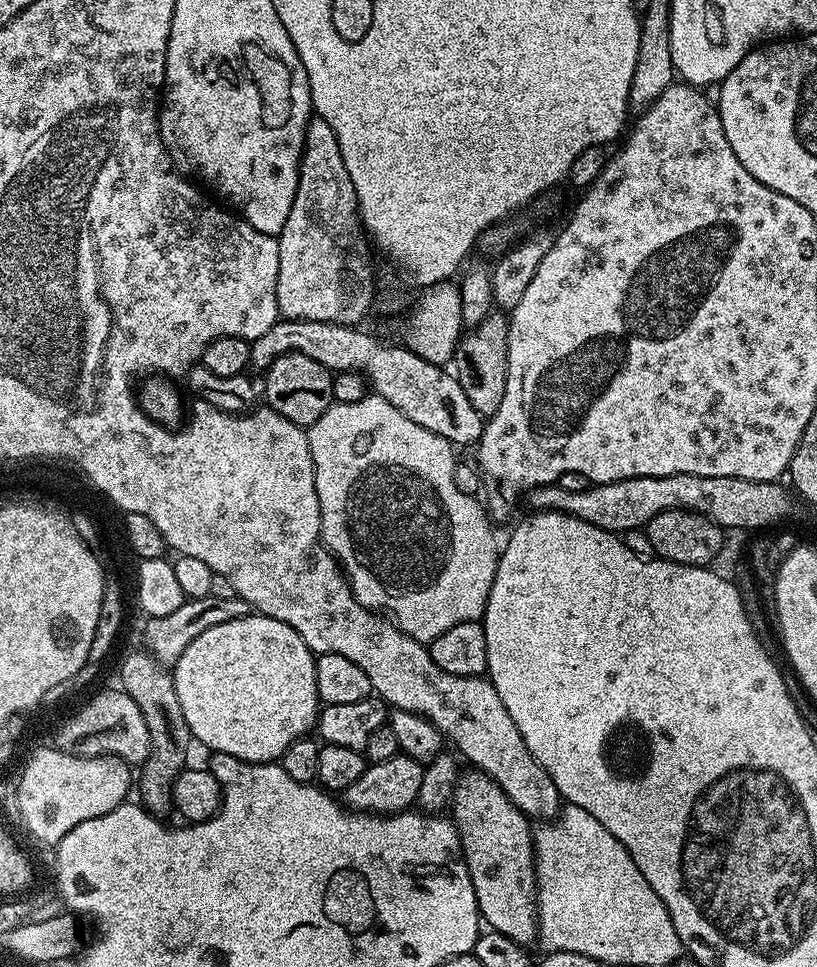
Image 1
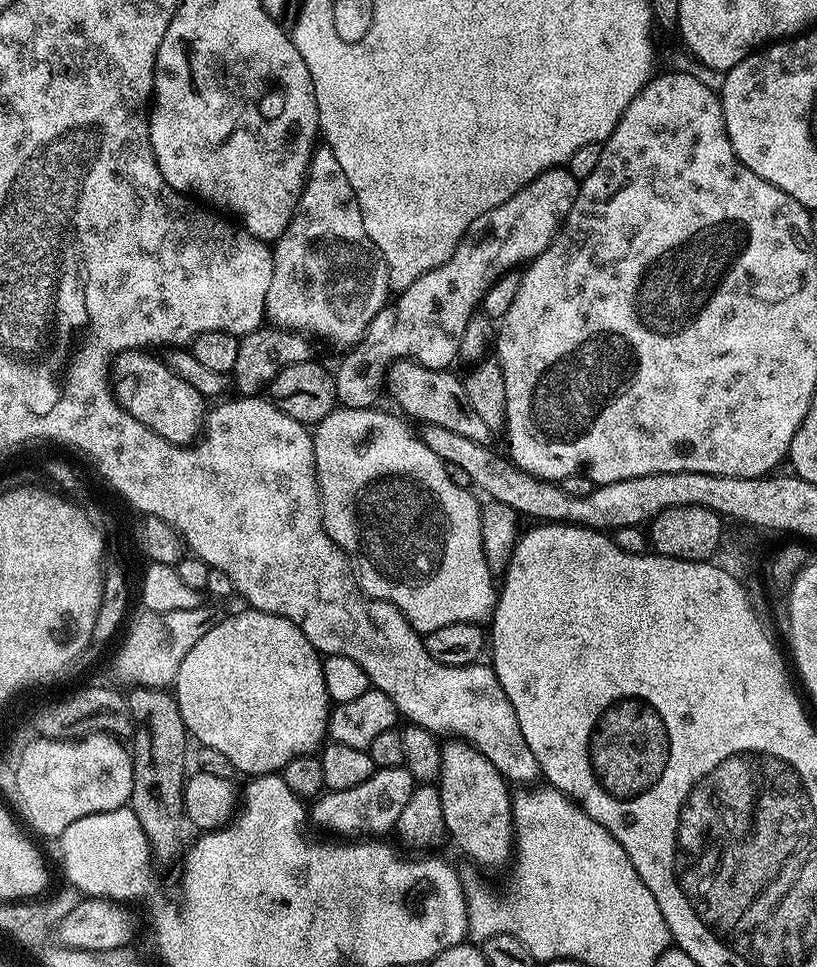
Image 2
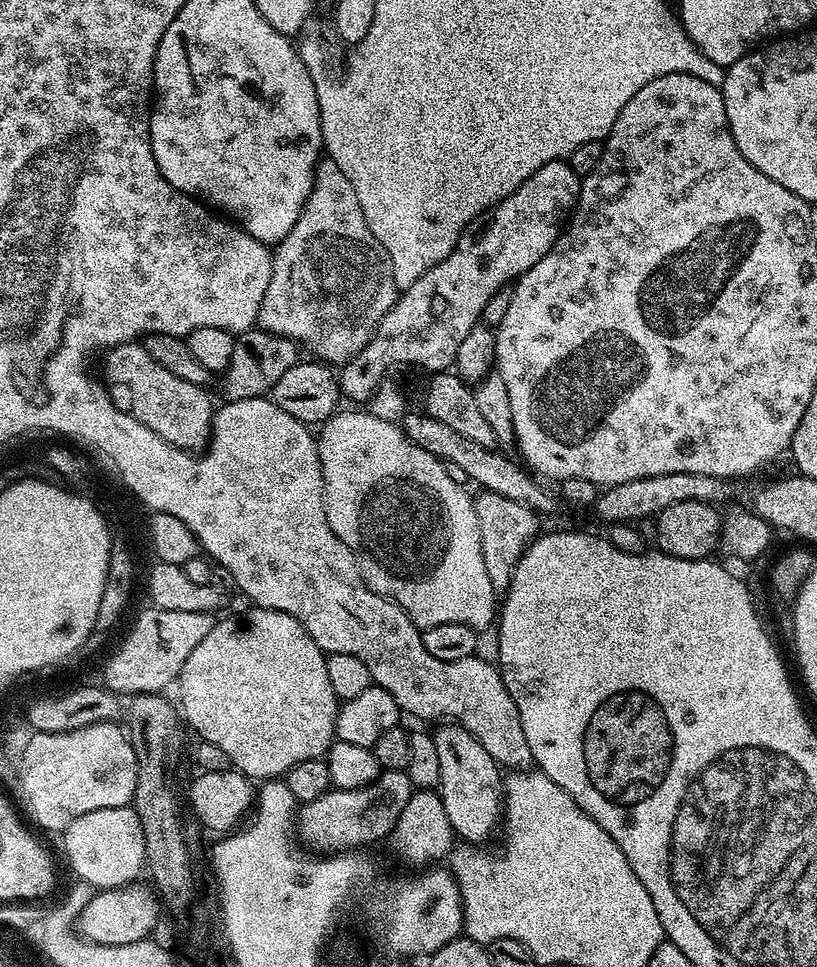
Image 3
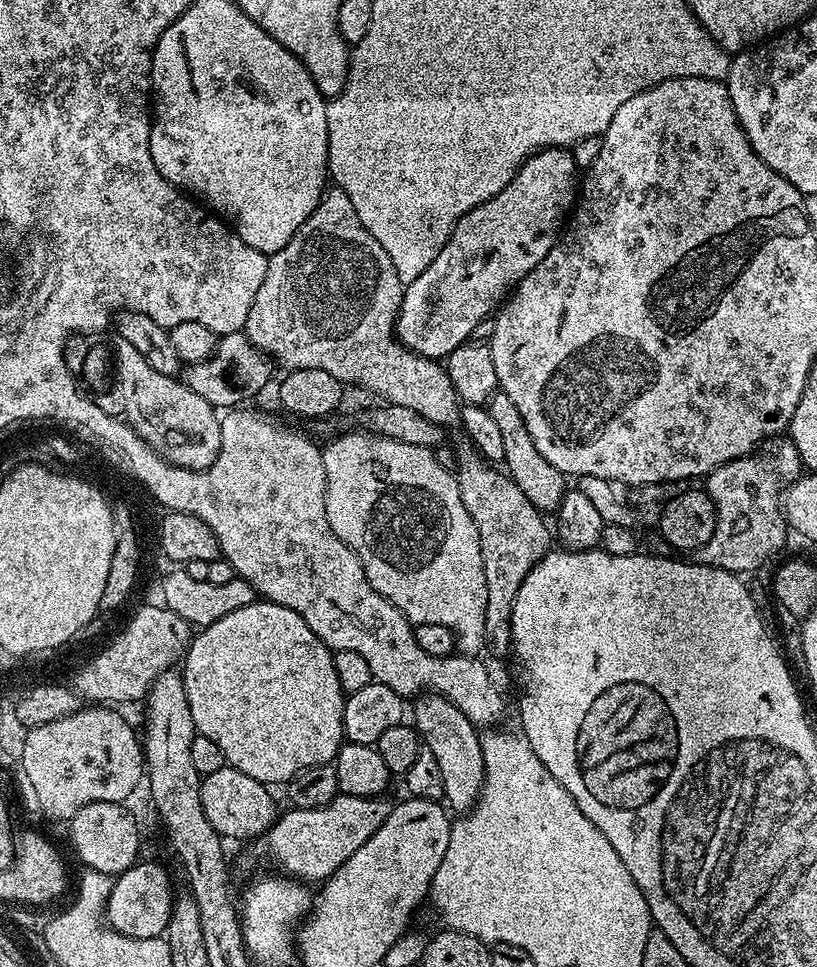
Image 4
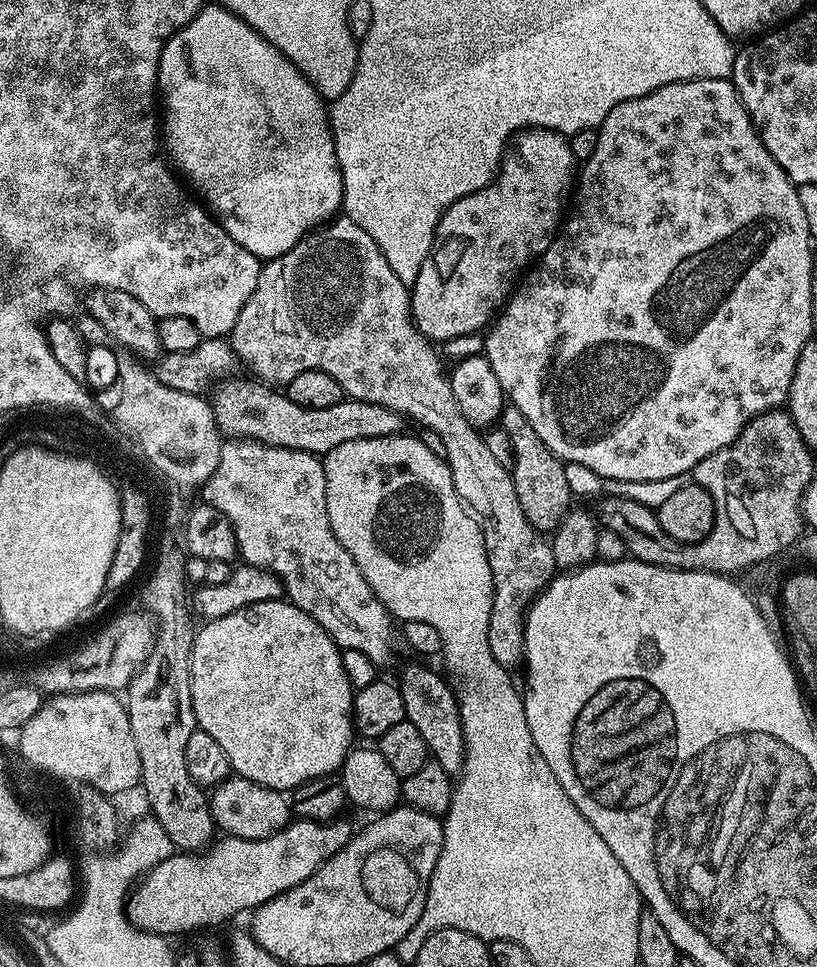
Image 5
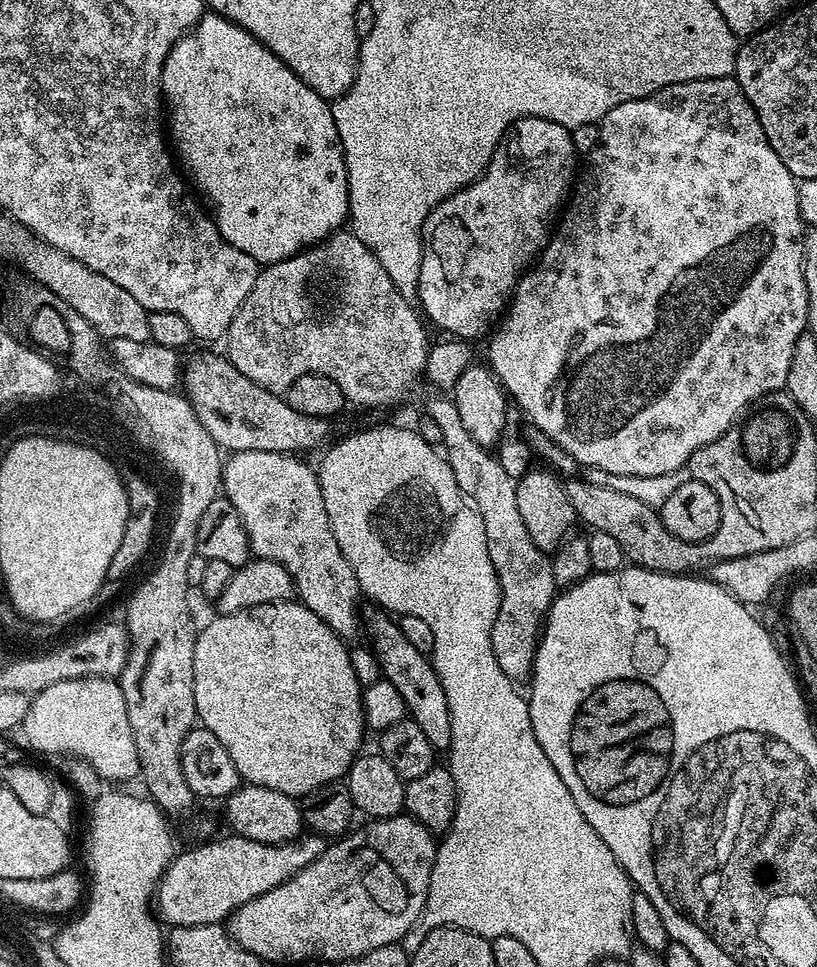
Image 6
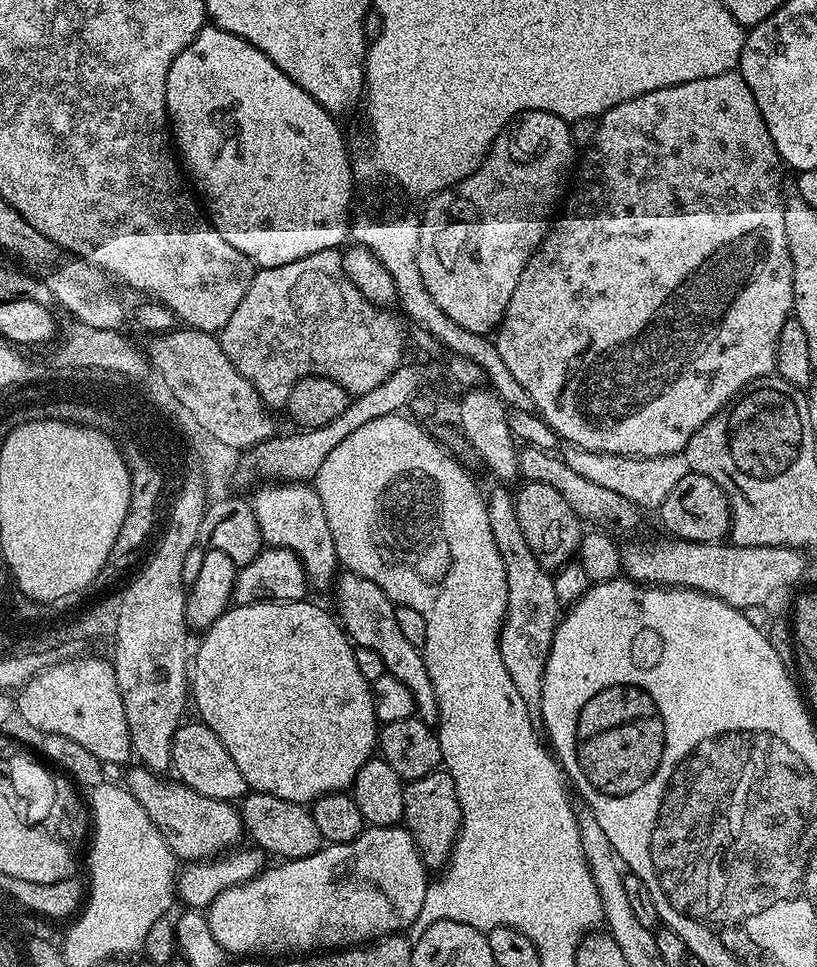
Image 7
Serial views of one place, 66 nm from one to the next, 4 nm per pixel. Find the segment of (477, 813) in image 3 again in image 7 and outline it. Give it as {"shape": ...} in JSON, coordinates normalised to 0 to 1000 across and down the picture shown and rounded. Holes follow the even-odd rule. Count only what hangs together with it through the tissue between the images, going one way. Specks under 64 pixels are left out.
{"shape":[[[421,589],[412,595],[409,601],[411,608],[410,636],[414,638],[416,648],[426,656],[427,662],[437,670],[459,672],[463,680],[468,680],[470,693],[474,698],[491,703],[497,714],[507,718],[509,739],[523,749],[532,750],[539,743],[536,722],[531,718],[531,705],[526,705],[526,697],[519,688],[515,671],[508,670],[493,657],[487,648],[485,638],[486,626],[458,602],[443,598],[438,594]]]}

